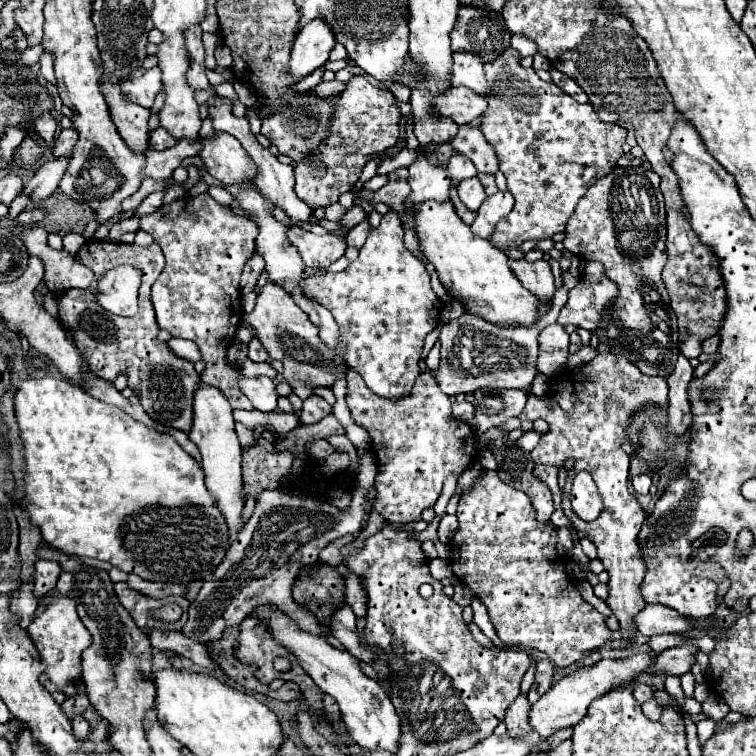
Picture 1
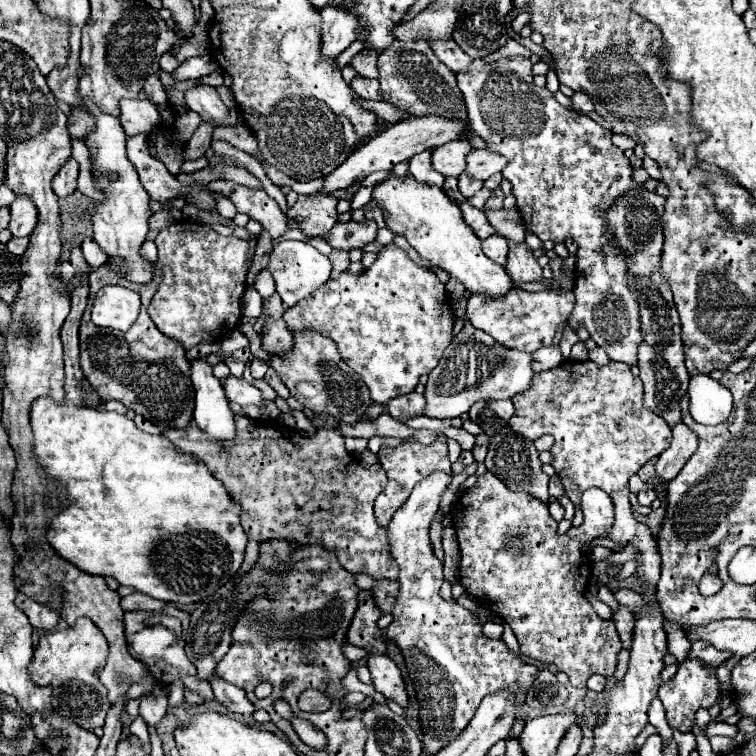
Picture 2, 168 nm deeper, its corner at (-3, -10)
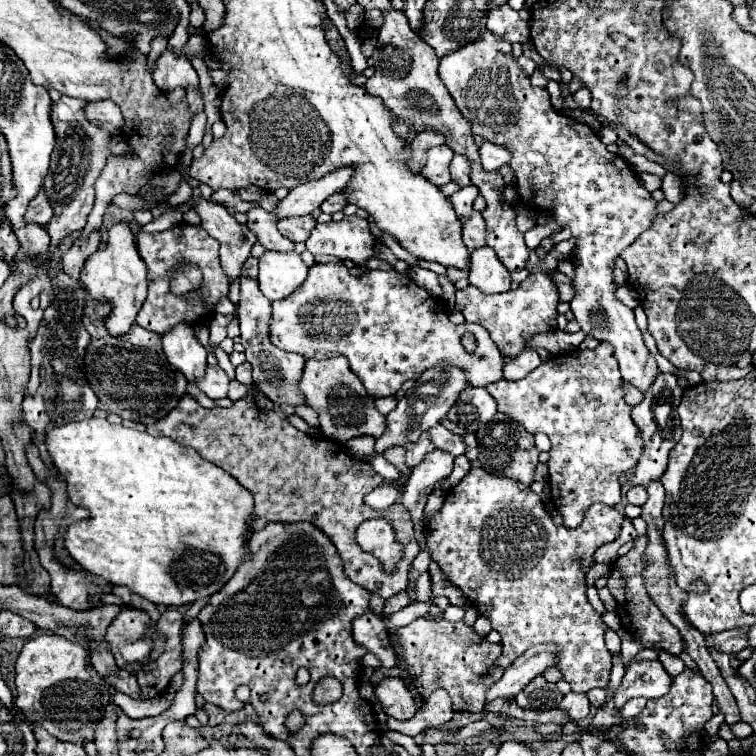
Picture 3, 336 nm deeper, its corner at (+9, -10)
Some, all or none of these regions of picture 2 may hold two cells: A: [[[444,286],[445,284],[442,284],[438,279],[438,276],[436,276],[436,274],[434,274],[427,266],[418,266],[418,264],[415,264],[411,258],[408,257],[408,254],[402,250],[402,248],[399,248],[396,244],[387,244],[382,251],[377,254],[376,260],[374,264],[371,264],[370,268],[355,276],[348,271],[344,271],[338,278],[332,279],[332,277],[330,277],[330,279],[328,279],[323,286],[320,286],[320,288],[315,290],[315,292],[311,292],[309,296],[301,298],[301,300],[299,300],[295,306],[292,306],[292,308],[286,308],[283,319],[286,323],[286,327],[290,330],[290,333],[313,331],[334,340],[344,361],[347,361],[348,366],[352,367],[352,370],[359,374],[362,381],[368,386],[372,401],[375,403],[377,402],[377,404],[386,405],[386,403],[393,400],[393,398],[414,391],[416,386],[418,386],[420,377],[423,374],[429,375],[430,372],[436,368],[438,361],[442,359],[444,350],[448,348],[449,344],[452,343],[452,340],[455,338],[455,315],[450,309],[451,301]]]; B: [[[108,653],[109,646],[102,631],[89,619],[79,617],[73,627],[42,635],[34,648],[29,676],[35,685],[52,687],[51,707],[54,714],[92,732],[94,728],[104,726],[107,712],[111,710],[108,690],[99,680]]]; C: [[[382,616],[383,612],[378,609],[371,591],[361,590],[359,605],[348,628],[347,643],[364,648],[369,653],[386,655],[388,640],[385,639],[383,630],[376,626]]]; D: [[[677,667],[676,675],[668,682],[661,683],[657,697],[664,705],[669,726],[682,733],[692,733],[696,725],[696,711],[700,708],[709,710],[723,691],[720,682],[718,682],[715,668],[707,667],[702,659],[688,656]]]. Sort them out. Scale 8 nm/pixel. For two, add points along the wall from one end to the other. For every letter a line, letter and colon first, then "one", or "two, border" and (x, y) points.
A: one
B: one
C: one
D: one

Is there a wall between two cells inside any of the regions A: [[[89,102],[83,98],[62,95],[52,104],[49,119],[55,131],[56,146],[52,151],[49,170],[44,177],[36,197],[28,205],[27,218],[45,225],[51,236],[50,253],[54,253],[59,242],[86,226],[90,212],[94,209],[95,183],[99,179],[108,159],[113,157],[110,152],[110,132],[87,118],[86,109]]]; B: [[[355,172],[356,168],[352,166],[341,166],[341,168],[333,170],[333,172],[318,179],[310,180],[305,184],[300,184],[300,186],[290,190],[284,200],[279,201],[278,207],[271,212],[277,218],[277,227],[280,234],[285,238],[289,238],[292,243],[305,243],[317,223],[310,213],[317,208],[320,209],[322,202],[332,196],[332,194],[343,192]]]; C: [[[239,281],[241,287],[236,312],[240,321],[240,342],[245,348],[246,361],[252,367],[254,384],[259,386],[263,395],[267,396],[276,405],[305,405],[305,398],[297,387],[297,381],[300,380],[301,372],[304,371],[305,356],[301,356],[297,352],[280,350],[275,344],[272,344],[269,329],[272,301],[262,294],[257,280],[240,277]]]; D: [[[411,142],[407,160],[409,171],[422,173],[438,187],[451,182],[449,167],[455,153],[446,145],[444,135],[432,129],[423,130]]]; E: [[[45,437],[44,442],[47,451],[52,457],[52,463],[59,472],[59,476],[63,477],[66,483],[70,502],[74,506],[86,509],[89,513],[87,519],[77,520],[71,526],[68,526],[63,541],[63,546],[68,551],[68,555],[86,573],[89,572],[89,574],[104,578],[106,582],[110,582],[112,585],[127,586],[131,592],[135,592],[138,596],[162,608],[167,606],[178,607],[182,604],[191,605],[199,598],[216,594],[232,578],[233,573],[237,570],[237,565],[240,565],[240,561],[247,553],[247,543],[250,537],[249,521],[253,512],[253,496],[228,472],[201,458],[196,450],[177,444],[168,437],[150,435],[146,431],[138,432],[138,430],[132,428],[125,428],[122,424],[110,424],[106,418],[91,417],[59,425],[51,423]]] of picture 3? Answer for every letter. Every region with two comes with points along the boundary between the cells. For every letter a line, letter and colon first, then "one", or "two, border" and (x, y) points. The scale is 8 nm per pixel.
A: two, border (43, 187), (49, 203), (53, 207), (51, 217), (44, 224)
B: two, border (309, 214), (284, 216), (277, 220)
C: one
D: two, border (444, 143), (433, 146), (426, 153), (421, 172)
E: one

